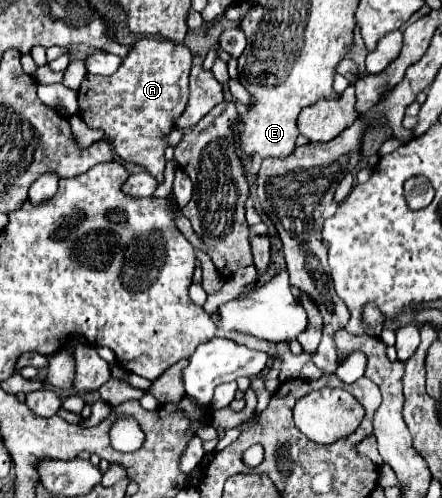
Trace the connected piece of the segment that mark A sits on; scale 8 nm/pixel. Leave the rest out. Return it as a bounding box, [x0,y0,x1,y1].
[77,39,193,179]

